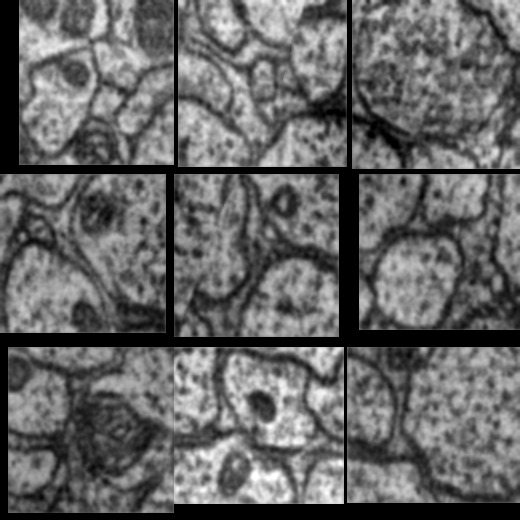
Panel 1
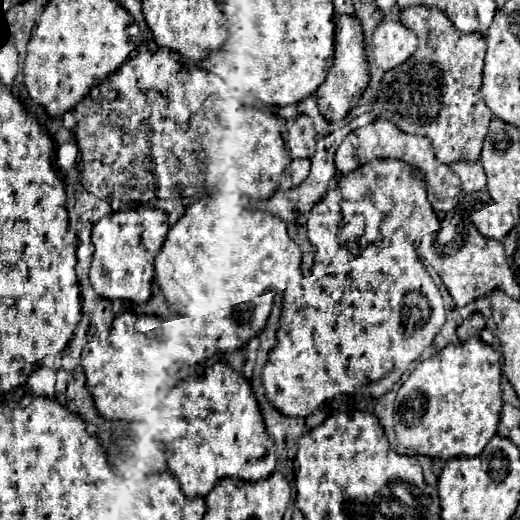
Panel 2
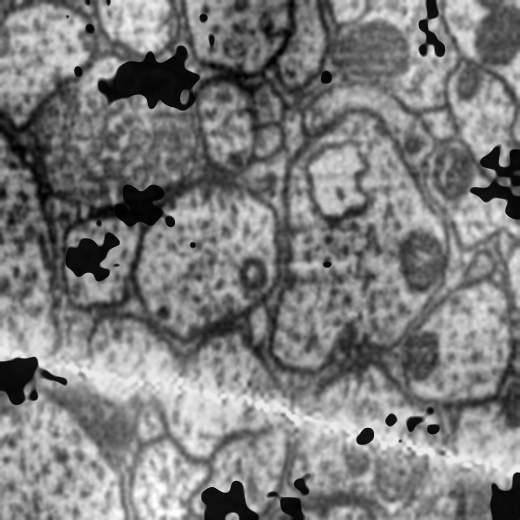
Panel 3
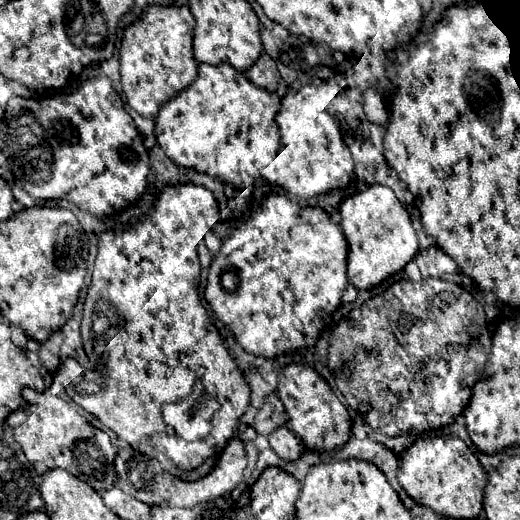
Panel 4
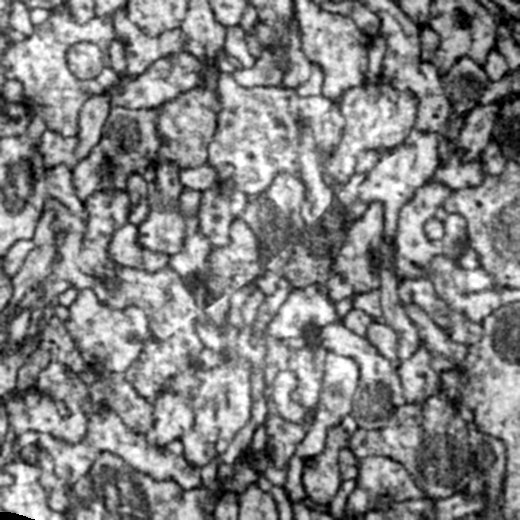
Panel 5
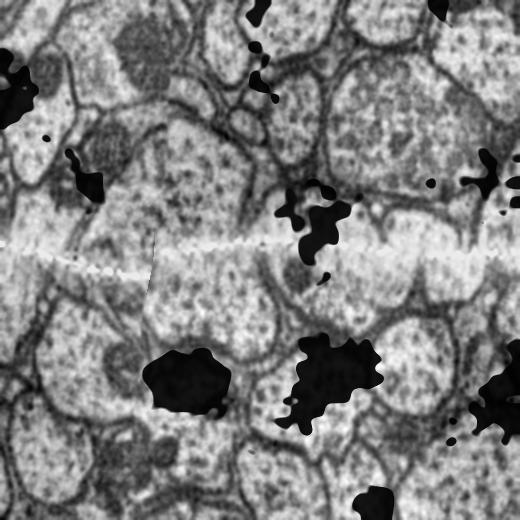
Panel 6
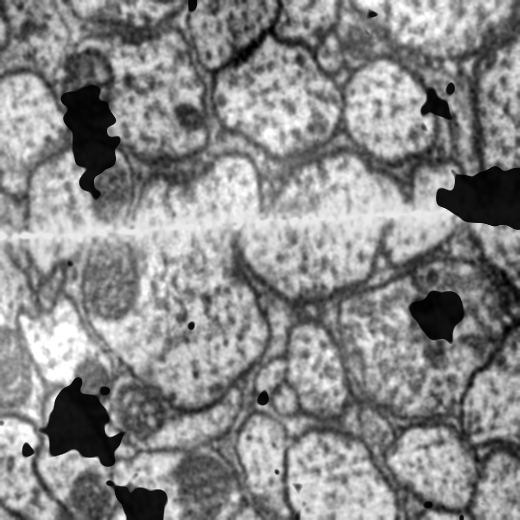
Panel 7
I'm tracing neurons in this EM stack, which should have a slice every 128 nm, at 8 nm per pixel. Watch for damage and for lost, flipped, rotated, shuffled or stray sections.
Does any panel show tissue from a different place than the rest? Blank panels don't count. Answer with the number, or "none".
5

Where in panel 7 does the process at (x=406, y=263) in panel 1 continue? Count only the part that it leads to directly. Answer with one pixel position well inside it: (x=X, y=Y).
(x=387, y=111)

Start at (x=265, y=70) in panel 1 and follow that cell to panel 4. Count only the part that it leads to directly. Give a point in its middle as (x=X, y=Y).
(x=285, y=441)

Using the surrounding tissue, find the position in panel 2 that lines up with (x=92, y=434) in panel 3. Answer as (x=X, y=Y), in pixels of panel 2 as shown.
(x=94, y=452)

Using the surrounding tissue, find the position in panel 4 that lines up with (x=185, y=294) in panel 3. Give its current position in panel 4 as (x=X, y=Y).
(x=285, y=242)

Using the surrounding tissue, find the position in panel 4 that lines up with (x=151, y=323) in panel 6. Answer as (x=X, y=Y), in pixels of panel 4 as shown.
(x=103, y=254)

